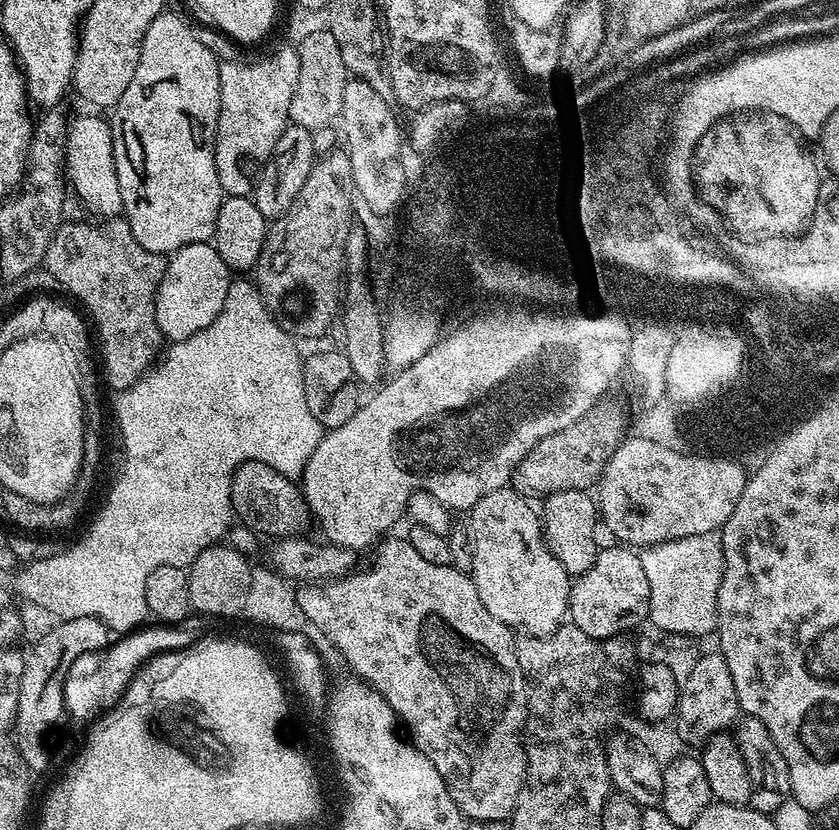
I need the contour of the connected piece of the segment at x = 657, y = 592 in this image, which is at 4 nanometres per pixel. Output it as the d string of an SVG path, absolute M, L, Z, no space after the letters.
M719 531L652 544L640 552L650 587L649 623L666 634L704 637L716 631L717 592L725 568Z

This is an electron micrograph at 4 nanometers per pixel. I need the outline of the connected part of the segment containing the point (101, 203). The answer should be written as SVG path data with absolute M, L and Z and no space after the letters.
M103 115L80 116L68 125L68 137L64 147L64 175L67 183L76 191L76 196L85 204L92 216L101 212L115 212L121 215L122 190L118 186L118 174L114 166L112 149L112 126Z

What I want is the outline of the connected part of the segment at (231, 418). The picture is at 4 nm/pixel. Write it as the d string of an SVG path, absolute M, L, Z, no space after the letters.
M236 278L231 281L222 310L214 318L214 322L192 337L173 343L170 347L172 349L169 352L167 349L159 357L155 366L149 368L128 388L123 389L117 395L120 397L113 402L112 408L116 411L117 422L120 423L120 436L124 439L124 465L121 466L120 473L117 474L116 481L113 482L112 489L109 490L108 497L100 508L100 513L93 518L92 525L85 530L81 540L71 541L72 552L67 552L65 556L57 557L55 560L36 564L36 567L30 568L24 572L23 576L20 576L19 587L23 589L23 594L32 597L37 604L53 610L57 615L57 621L93 616L116 634L131 632L132 629L128 627L128 624L132 625L134 630L139 629L149 619L146 606L146 574L150 574L150 570L156 570L163 564L181 566L192 564L194 558L202 554L202 550L225 539L224 508L226 512L226 505L232 499L232 475L235 474L236 467L247 460L257 460L266 462L266 466L274 466L274 470L278 470L284 476L303 477L304 467L310 462L310 456L314 454L318 442L324 436L325 429L320 426L318 419L314 418L314 414L306 406L306 395L303 390L304 361L302 352L296 349L297 341L272 316L257 285L251 279L249 281L244 279L248 278Z

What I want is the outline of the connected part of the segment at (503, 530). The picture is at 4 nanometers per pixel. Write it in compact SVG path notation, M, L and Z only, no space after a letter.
M509 486L486 494L470 509L478 549L470 575L482 606L498 622L520 634L545 636L565 623L573 577L550 554L537 509L528 504L531 504L529 497Z

